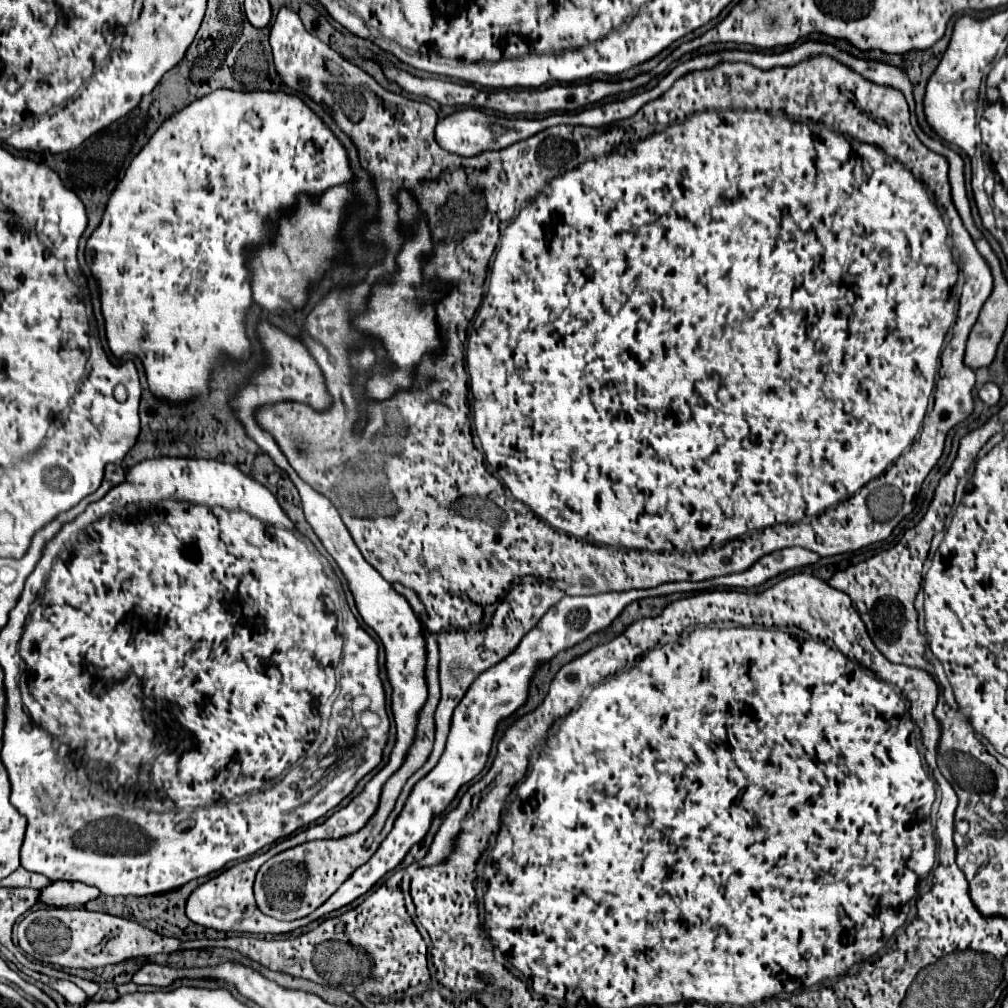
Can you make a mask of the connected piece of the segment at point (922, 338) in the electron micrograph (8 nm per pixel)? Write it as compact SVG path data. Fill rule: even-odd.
M281 8L281 12L279 12L279 14L277 14L277 20L275 20L275 24L273 24L273 28L271 28L271 36L269 36L269 42L271 42L271 52L273 52L273 62L275 62L275 70L277 70L277 74L279 74L279 78L281 78L281 82L283 82L283 84L285 84L285 86L287 86L287 88L291 88L291 90L293 90L293 92L303 92L303 94L307 94L307 96L309 96L309 98L311 98L311 100L313 100L313 102L317 102L317 104L321 104L321 102L323 102L323 104L325 104L325 106L327 106L327 108L329 108L329 112L331 112L331 116L333 116L333 118L335 118L335 122L337 122L337 126L341 126L341 130L343 130L343 132L345 132L345 134L347 134L347 136L349 136L349 138L351 138L351 140L353 140L353 144L355 144L355 148L357 148L357 154L359 154L359 164L361 164L361 168L363 168L363 170L367 170L367 172L369 172L369 176L371 176L371 182L373 182L373 188L375 188L375 196L377 196L377 204L379 204L379 210L377 210L377 218L375 218L375 220L373 220L373 221L371 221L371 220L369 220L369 222L367 222L367 224L364 224L364 225L363 225L363 226L362 226L362 229L361 229L361 233L362 233L362 238L363 238L363 241L364 241L364 242L365 242L365 243L370 243L370 244L374 244L374 245L383 245L383 246L384 246L384 247L385 247L385 250L386 250L386 255L385 255L385 259L383 259L383 262L381 262L381 263L380 263L380 265L377 265L377 266L375 266L375 267L372 267L372 268L370 268L370 269L369 269L369 271L368 271L368 273L367 273L367 274L366 274L366 276L365 276L365 277L364 277L364 279L363 279L363 280L361 280L361 281L360 281L360 282L357 282L357 283L356 283L356 284L355 284L355 285L354 285L354 286L351 286L351 288L349 288L349 285L347 285L347 286L345 286L345 287L344 287L344 288L342 288L342 289L339 289L339 288L336 288L336 289L332 289L332 290L331 290L331 291L330 291L330 292L329 292L329 293L328 293L328 294L327 294L327 295L326 295L326 297L324 297L324 298L322 298L322 299L321 299L321 300L319 300L319 301L318 301L318 302L316 302L316 304L315 304L315 305L314 305L314 307L313 307L313 309L312 309L312 311L311 311L311 312L310 312L310 314L309 314L309 315L308 315L308 316L307 316L307 317L306 317L306 318L305 318L305 322L303 322L303 328L301 328L301 336L299 336L299 340L301 340L301 342L303 342L303 344L305 344L305 348L307 348L307 350L311 350L311 354L313 354L313 358L317 358L317 364L319 364L319 368L321 368L321 372L323 372L323 374L325 374L325 380L327 380L327 382L325 382L325 386L327 386L327 392L329 392L329 394L331 394L331 398L333 398L333 404L331 404L331 406L329 406L329 408L327 408L327 410L321 410L321 412L317 412L317 410L313 410L313 408L311 408L311 406L307 406L307 404L299 404L299 402L277 402L277 404L267 404L267 406L261 406L261 408L259 408L259 410L255 410L255 420L257 420L257 422L259 422L259 426L261 426L261 428L263 428L263 430L265 430L265 432L269 432L269 434L271 434L271 436L273 436L273 440L275 440L275 442L277 442L277 446L279 446L279 450L281 450L281 452L283 452L283 454L285 454L285 456L287 456L287 460L289 460L289 464L291 464L291 466L293 466L293 470L295 470L295 472L297 472L297 474L299 474L299 478L303 478L303 480L305 480L305 482L307 482L307 484L309 484L309 486L311 486L311 488L313 488L313 490L317 490L317 492L321 492L321 494L323 494L323 496L327 496L327 498L329 498L329 500L331 500L331 502L333 502L333 506L335 506L335 508L337 508L337 510L339 510L339 514L341 514L341 518L343 518L343 522L345 522L345 526L347 526L347 530L349 530L349 532L351 532L351 536L353 536L353 540L355 540L355 544L357 544L357 546L359 546L359 550L361 550L361 554L363 554L363 558L365 558L365 560L367 560L367 562L369 562L369 564L371 564L371 566L373 566L373 568L375 568L375 570L377 570L377 572L379 572L379 574L381 574L381 576L383 576L383 578L385 578L385 580L387 580L387 582L389 582L389 584L395 584L395 582L399 582L399 584L403 584L403 586L407 586L407 588L411 588L411 590L413 590L413 592L415 592L415 594L417 594L417 596L419 596L419 600L421 600L421 602L423 602L423 606L425 606L425 610L427 610L427 620L425 620L425 626L427 626L427 628L429 628L429 626L433 626L433 628L435 628L435 638L437 638L437 644L439 644L439 686L441 686L441 698L463 698L463 696L465 696L465 692L467 692L467 688L469 688L469 686L471 686L471 684L473 684L473 682L475 682L475 678L477 678L477 676L479 676L479 674L483 674L483 672L485 672L485 670L489 670L489 668L491 668L491 666L495 666L495 664L497 664L497 662L501 662L501 660L503 660L503 658L507 658L507 656L509 656L509 654L511 654L511 652L513 652L513 650L515 650L515 648L517 648L517 646L519 646L519 642L521 642L521 638L523 638L523 636L525 636L525 634L527 634L527 632L529 632L529 630L531 630L531 628L533 628L533 626L535 626L535 624L537 624L537 622L539 622L539 618L541 618L541 616L543 616L543 614L545 614L545 612L547 612L547 610L549 610L549 608L551 608L551 606L553 606L553 604L555 604L555 602L559 602L559 600L561 600L561 598L563 598L563 596L589 596L589 594L601 594L601 592L613 592L613 590L615 590L615 592L625 592L625 590L637 590L637 588L655 588L655 586L659 586L659 584L665 584L665 582L681 582L681 580L691 580L691 582L701 582L701 580L709 580L709 578L717 578L717 576L725 576L725 574L735 574L735 572L745 572L745 570L747 570L747 568L749 568L749 566L751 566L751 564L753 564L753 562L757 562L757 560L759 560L759 558L763 558L763 556L767 556L767 554L771 554L771 552L775 552L775 550L783 550L783 548L789 548L789 546L801 546L801 548L807 548L807 550L813 550L813 552L817 552L817 554L819 554L819 556L835 556L835 554L843 554L843 552L855 552L855 550L861 550L861 548L865 548L865 546L869 546L869 544L873 544L873 542L881 542L881 540L885 540L885 538L887 538L887 536L889 536L889 534L891 534L891 530L893 530L893 528L895 528L895 526L897 526L897 524L899 524L899 520L902 520L902 519L903 519L903 518L905 518L905 517L906 517L906 516L907 516L907 515L908 515L908 514L909 514L909 512L911 512L911 506L913 506L913 502L915 502L915 498L917 498L917 496L918 496L918 494L919 494L919 492L920 492L920 490L921 490L921 484L923 484L923 480L925 480L925 478L927 478L927 474L929 474L929 470L931 470L931 468L933 468L933 467L934 467L934 466L935 466L935 465L936 465L936 463L937 463L937 460L939 460L939 456L941 456L941 450L943 450L943 444L945 444L945 434L947 434L947 432L949 432L949 430L951 430L951 428L953 428L953 426L955 426L955 424L959 424L959 422L963 422L963 420L965 420L965 418L967 418L967 416L969 416L969 414L971 414L971 412L973 412L973 396L971 396L971 390L973 390L973 386L975 386L975 372L973 372L973 370L969 370L969 368L967 368L967 366L965 366L965 364L963 364L963 352L965 352L965 340L967 340L967 334L969 334L969 330L971 330L971 328L972 328L972 327L973 327L973 324L975 324L975 322L976 322L976 321L977 321L977 318L978 318L978 315L979 315L979 312L980 312L980 310L981 310L981 308L982 308L982 306L983 306L983 304L984 304L984 302L985 302L985 300L987 300L987 298L988 298L988 297L989 297L989 295L990 295L990 294L991 294L991 292L992 292L992 290L993 290L993 276L992 276L992 274L991 274L991 270L990 270L990 268L989 268L989 266L987 266L987 262L985 262L985 260L983 260L983 258L981 258L981 256L979 256L979 252L977 252L977 248L975 248L975 244L973 244L973 240L971 240L971 236L969 236L969 234L967 234L967 230L965 230L965 228L963 228L963 222L961 222L961 218L959 218L959 214L957 214L957 210L955 210L955 206L953 206L953 202L951 202L951 194L949 194L949 182L947 182L947 160L945 160L945 158L943 158L943 156L939 156L939 154L935 154L935 152L931 152L931 150L927 150L927 148L925 148L925 146L923 146L923 144L921 144L921 142L919 142L919 138L917 138L917 136L915 136L915 132L913 132L913 128L911 128L911 124L909 124L909 108L907 108L907 102L905 102L905 98L903 98L903 94L899 94L899 90L891 90L891 88L885 88L885 86L875 86L875 84L873 84L873 82L863 82L863 78L859 78L859 76L857 76L857 74L855 74L855 72L851 72L851 70L845 70L845 66L843 66L843 64L837 64L837 62L833 62L833 58L813 58L813 60L807 60L807 62L801 62L801 64L797 64L797 66L793 66L793 68L773 68L773 70L767 70L767 72L765 72L765 70L759 70L759 68L755 68L755 66L751 66L751 64L743 64L743 62L741 62L741 64L719 64L719 66L715 66L715 68L713 68L713 70L703 70L703 72L691 72L691 74L687 74L687 76L683 76L683 78L679 78L679 80L677 80L677 82L675 82L675 84L673 84L673 88L671 88L671 90L667 90L667 92L665 92L665 94L663 94L663 96L661 96L661 98L657 98L657 100L653 100L653 102L649 102L649 104L645 104L645 106L643 106L643 108L641 108L641 110L639 110L639 112L637 112L637 114L635 114L635 116L633 116L633 118L627 118L627 120L623 120L623 122L617 122L617 124L611 124L611 126L609 126L609 128L603 128L603 132L611 132L611 134L603 134L603 132L601 132L601 130L589 130L589 134L585 134L585 136L587 136L587 140L585 140L585 142L587 142L587 144L585 144L585 148L581 148L581 150L579 150L579 126L555 126L555 128L547 128L547 130L543 130L543 132L539 132L539 134L535 134L535 136L531 136L531 138L527 138L527 140L523 140L523 142L517 142L517 144L513 144L513 146L509 146L509 148L503 148L503 150L499 150L499 152L483 152L483 154L477 154L477 156L471 156L471 158L465 158L465 156L459 156L459 154L453 154L453 152L447 152L447 150L443 150L443 148L441 148L441 146L439 146L439 144L437 144L437 140L435 140L435 126L437 126L437 122L439 122L439 116L437 116L437 112L435 112L435 110L433 110L433 108L431 108L431 106L429 106L429 104L425 104L425 102L415 102L415 100L407 100L407 98L403 98L403 96L399 96L399 94L395 94L395 110L393 110L393 108L391 108L391 104L389 104L389 102L391 102L391 100L389 100L389 98L391 98L391 94L389 94L389 92L387 92L387 90L383 90L383 88L381 88L381 86L379 86L379 84L377 84L377 82L375 82L375 80L373 80L373 78L371 78L371 76L369 76L369 74L367 74L367 72L363 72L363 70L361 70L361 68L357 68L357 66L355 66L355 64L351 64L351 62L347 62L347 60L345 60L345 58L343 58L343 56L339 56L339 54L337 54L337 52L335 52L335 50L331 50L331 48L329 48L329 46L327 46L327 44L323 44L323 42L321 42L321 40L319 40L319 38L315 38L315 36L311 36L311 34L309 34L309 32L307 32L307 30L305 30L305 26L303 26L303 24L301 24L301 18L299 18L299 16L297 16L297 14L295 14L295 12L293 12L293 10L289 10L289 8ZM399 188L407 188L407 190L411 190L411 192L413 192L413 194L415 194L415 198L419 198L419 206L423 206L423 210L427 210L427 216L429 216L429 218L431 218L431 234L435 234L435 258L431 258L431 274L439 274L439 278L447 278L447 280L449 280L449 282L455 282L455 290L451 290L451 294L449 294L449 296L447 296L447 298L445 298L445 302L443 302L443 304L439 304L439 322L443 322L443 326L447 326L447 354L445 354L445 356L443 356L443 362L435 362L435 366L433 366L433 368L431 368L431 374L435 374L435 378L439 378L439 382L431 382L431 386L423 386L423 376L419 376L419 386L417 386L417 388L415 388L415 390L411 390L411 392L399 392L399 396L395 396L395 398L393 398L393 400L387 400L387 402L379 402L379 404L373 404L373 406L371 406L371 408L369 408L369 424L367 424L367 428L365 428L365 434L361 434L361 436L355 436L355 434L353 434L353 424L355 424L355 396L353 396L353 394L351 394L351 368L349 368L349 352L351 352L351 348L353 348L353 346L355 346L355 344L357 344L357 342L361 342L361 336L359 336L359 334L355 334L355 332L353 332L353 330L351 330L351 326L349 326L349 320L352 320L352 318L353 318L353 317L354 317L354 316L355 316L355 315L356 315L356 314L357 314L357 313L360 313L360 312L362 312L362 311L363 311L363 306L365 306L365 302L367 302L367 296L369 296L369 288L371 288L371 286L373 286L373 284L374 284L374 283L375 283L375 282L376 282L376 281L377 281L377 279L378 279L378 278L379 278L379 277L381 277L381 276L382 276L382 275L384 275L384 274L386 274L386 273L393 273L393 272L395 272L395 271L396 271L396 270L397 270L397 263L396 263L396 256L397 256L397 254L398 254L398 252L399 252L399 234L395 234L395 210L397 210L397 206L395 206L395 202L393 202L393 194L395 194L395 190L399 190ZM823 194L827 194L827 222L823 222ZM939 206L941 206L941 208L943 208L943 210L945 210L945 214L947 214L947 218L949 218L949 228L951 228L951 240L953 240L953 254L955 254L955 262L957 262L957 266L959 266L959 268L957 268L957 266L955 266L955 262L953 262L953 258L951 258L951 240L949 240L949 234L947 234L947 228L945 228L945 222L943 222L943 218L941 218L941 212L939 212ZM493 254L495 254L495 260L493 260L493 264L491 264L491 274L489 274L489 288L487 288L487 292L485 292L485 290L483 290L483 286L485 286L485 278L487 278L487 270L489 270L489 260L491 260L491 256L493 256ZM959 272L963 272L963 276L965 276L965 282L963 282L963 292L961 292L961 298L959 298L959 310L957 310L957 320L955 320L955 324L953 324L953 318L955 318L955 298L953 298L953 288L955 288L955 284L957 284L957 276L959 276ZM465 342L467 342L467 368L469 368L469 390L471 390L471 400L469 400L469 398L467 398L467 370L465 370ZM931 392L935 392L935 394L933 394L933 396L935 396L935 402L933 402L933 408L931 408L931 412L927 412L927 406L929 406L929 396L931 396ZM469 406L471 406L471 414L473 414L473 424L475 424L475 432L477 432L477 426L479 426L479 432L481 432L481 430L483 430L483 452L485 452L485 458L487 458L487 462L489 462L489 466L491 466L491 470L493 470L493 472L491 472L491 470L489 470L489 466L485 466L485 460L483 460L483 454L481 454L481 452L479 452L479 450L477 450L477 448L475 448L475 446L473 446L473 434L471 434L471 420L469 420ZM917 430L919 430L919 436L917 436L917 440L915 440L915 444L913 444L913 446L911 446L911 448L909 448L909 450L907 450L907 452L905 452L905 454L903 454L903 456L901 456L901 452L903 452L903 450L905 450L905 448L907 448L907 446L909 446L909 444L911 444L911 442L913 442L913 438L915 438L915 434L917 434ZM293 432L297 432L297 434L299 434L299 436L301 436L301 438L305 438L305 442L301 442L301 446L303 446L303 450L307 450L307 460L305 460L305 458L299 458L299 452L297 452L297 450L299 450L299 444L295 444L295 442L293 442L293 438L291 438L291 434L293 434ZM409 440L411 440L411 446L413 446L413 448L411 448L411 450L403 450L403 444L407 444L407 442L409 442ZM883 470L887 470L887 472L885 472L885 474L891 474L891 478L895 478L895 482L887 482L887 500L893 500L893 502L895 502L895 504L893 504L893 506L889 506L889 504L887 504L887 508L875 508L875 506L867 506L867 498L869 498L869 496L873 496L873 494L875 494L875 492L877 492L877 490L875 490L875 488L867 488L867 482L871 482L871 480L873 480L873 478L877 478L877 476L881 476L881 474L883 474ZM505 486L507 486L507 488L509 488L509 490L511 490L511 494L513 494L513 496L515 496L515 498L519 498L519 500L521 500L521 502L517 502L517 500L509 500L509 498L507 498L507 496L505 496Z

